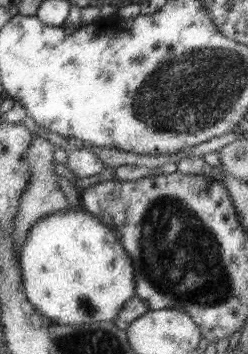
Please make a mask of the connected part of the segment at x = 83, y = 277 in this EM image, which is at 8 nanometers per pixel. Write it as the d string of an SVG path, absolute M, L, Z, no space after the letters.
M70 209L43 218L29 228L27 240L20 252L20 272L28 300L49 320L57 324L96 324L115 322L117 312L135 296L135 273L129 253L121 245L120 237L91 213Z

